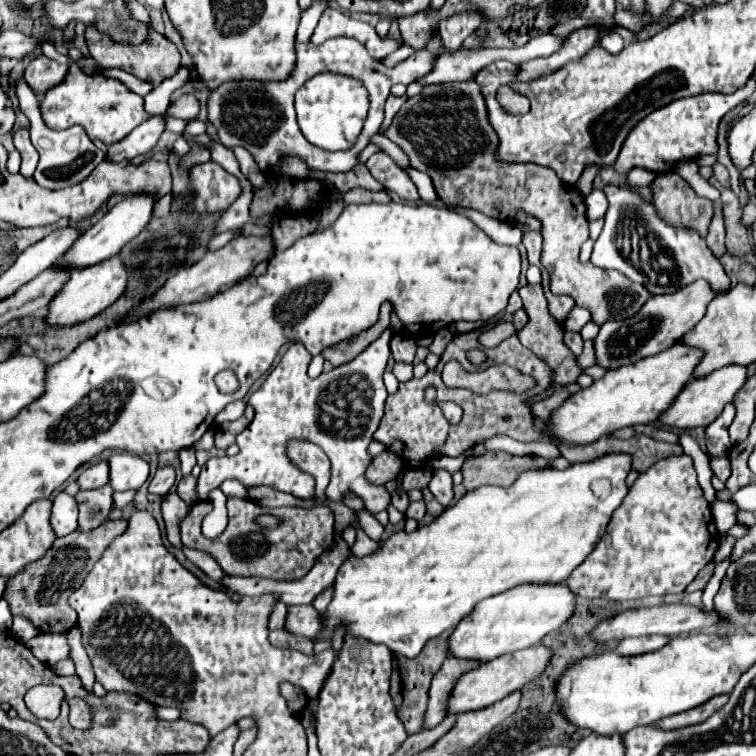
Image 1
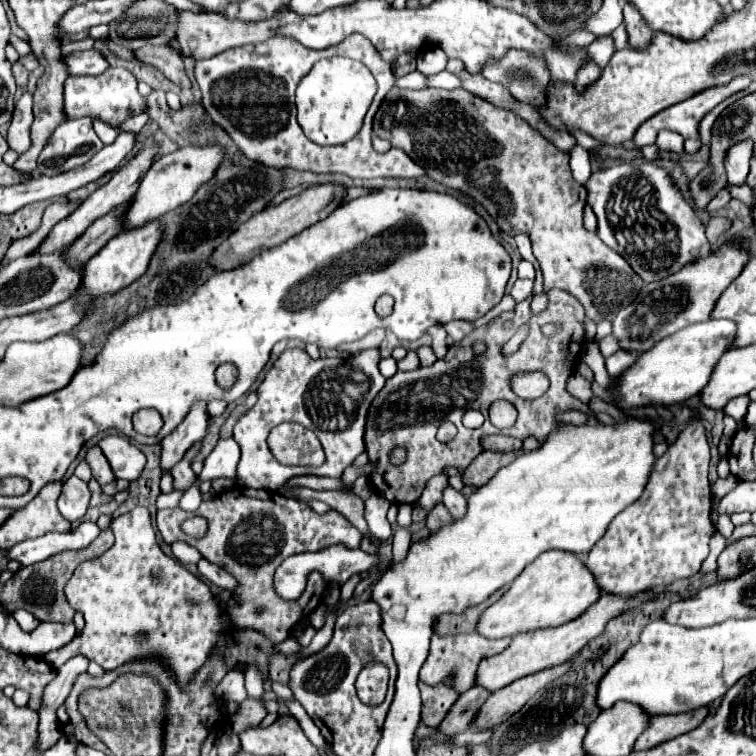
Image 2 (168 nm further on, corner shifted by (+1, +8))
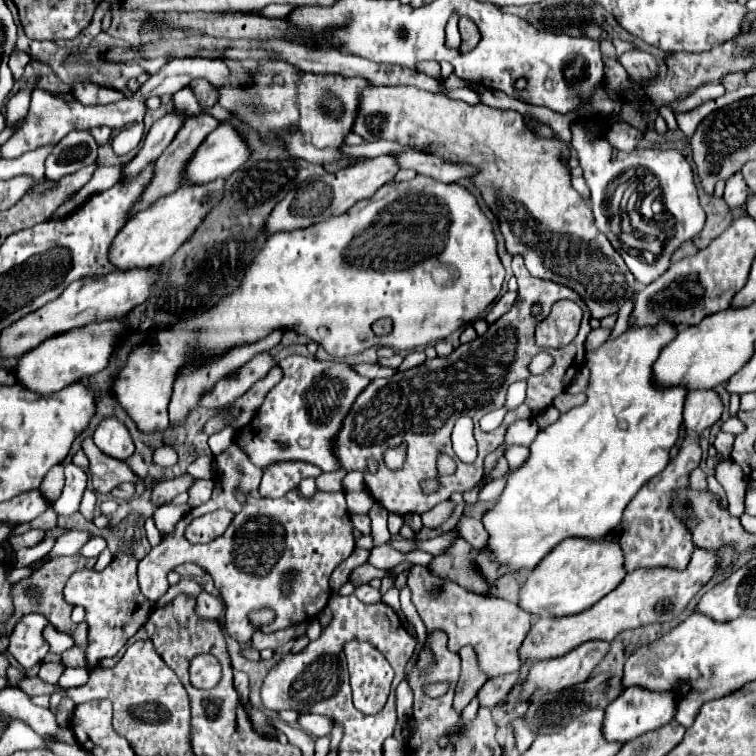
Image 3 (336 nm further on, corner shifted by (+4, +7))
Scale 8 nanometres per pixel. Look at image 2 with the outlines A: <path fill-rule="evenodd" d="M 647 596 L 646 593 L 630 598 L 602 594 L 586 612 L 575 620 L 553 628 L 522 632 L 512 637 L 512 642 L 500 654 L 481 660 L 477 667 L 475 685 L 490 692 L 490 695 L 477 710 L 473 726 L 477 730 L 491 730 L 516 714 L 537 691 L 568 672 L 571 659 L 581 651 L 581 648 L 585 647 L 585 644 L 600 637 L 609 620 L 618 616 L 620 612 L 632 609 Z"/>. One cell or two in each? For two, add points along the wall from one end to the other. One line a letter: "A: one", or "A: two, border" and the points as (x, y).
A: two, border (569, 661), (567, 660), (514, 679), (490, 693)

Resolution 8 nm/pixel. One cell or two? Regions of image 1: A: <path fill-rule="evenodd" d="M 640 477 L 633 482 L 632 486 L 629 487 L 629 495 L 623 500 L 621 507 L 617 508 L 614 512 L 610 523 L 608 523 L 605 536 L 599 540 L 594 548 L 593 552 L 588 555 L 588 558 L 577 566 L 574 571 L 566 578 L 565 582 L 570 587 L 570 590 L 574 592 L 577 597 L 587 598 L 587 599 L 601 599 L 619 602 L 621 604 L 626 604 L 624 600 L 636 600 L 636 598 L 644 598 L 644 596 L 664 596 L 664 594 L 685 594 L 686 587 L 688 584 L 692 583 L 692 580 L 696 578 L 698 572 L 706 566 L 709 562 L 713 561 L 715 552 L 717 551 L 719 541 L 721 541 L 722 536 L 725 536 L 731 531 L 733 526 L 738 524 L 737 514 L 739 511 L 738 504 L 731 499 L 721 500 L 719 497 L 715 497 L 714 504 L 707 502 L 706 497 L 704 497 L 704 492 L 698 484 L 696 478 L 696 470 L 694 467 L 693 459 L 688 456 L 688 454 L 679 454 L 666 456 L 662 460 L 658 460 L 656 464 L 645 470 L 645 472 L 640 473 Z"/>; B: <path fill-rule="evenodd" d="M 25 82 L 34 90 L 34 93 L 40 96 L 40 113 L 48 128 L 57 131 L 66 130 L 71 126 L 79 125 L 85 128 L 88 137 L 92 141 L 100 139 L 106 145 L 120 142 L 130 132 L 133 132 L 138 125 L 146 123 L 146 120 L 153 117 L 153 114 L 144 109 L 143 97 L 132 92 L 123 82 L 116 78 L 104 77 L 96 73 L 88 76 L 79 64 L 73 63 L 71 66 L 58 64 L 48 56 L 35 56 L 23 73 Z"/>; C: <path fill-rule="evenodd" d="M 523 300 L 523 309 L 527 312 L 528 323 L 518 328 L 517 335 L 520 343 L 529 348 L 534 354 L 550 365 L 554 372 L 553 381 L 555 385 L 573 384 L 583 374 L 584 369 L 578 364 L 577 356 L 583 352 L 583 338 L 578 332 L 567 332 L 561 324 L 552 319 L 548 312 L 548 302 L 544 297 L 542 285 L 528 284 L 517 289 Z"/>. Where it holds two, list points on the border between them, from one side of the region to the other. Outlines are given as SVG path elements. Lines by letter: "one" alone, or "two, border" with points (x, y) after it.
A: two, border (711, 504), (710, 511), (713, 522), (722, 535)
B: two, border (71, 66), (62, 81), (40, 96)
C: two, border (565, 331), (565, 345), (576, 357)

